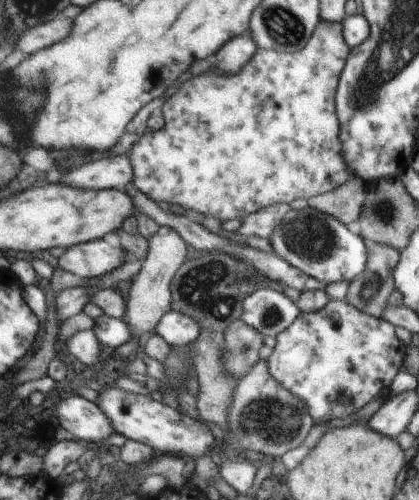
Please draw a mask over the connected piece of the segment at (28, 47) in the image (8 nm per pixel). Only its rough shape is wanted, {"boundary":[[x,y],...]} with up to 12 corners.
{"boundary":[[54,19],[24,33],[18,49],[32,55],[70,35],[72,19]]}

